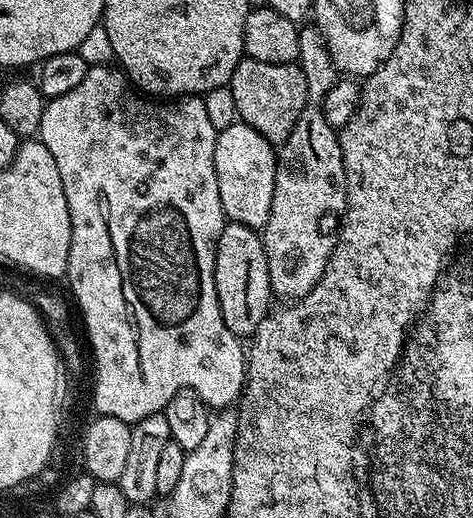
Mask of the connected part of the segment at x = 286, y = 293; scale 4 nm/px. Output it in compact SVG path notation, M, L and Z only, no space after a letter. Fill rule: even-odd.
M308 24L300 30L296 62L306 76L308 100L312 104L302 112L298 124L294 124L294 128L290 131L290 136L286 136L286 140L279 143L274 176L274 200L270 200L270 216L262 231L272 292L277 299L284 298L280 300L304 298L315 288L318 280L322 280L332 249L336 247L338 223L346 206L340 136L333 126L326 124L324 108L320 105L324 101L326 92L330 92L330 88L334 88L334 84L338 81L338 71L328 51L326 40L315 25Z

